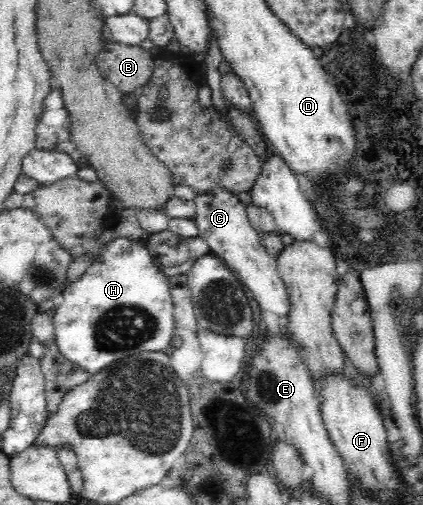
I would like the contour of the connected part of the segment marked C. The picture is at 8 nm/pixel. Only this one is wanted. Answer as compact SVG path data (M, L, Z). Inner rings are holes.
M214 188L209 192L199 193L194 199L194 205L193 219L198 226L201 238L208 244L211 254L235 275L239 275L239 280L252 292L258 306L270 320L288 316L291 304L284 280L277 270L276 258L270 256L261 244L260 232L251 226L245 212L245 204L227 189Z

